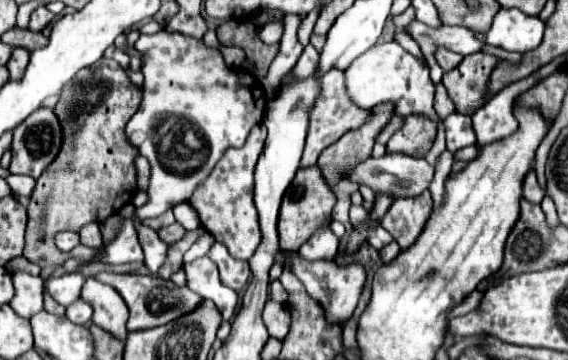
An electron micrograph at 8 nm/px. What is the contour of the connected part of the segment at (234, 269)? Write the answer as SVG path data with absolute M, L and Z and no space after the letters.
M214 244L208 252L208 258L212 262L216 262L218 270L220 270L220 278L226 286L230 286L232 290L240 290L246 286L248 278L250 278L250 266L248 262L242 262L242 260L236 260L228 254L228 250L222 246L222 244Z

